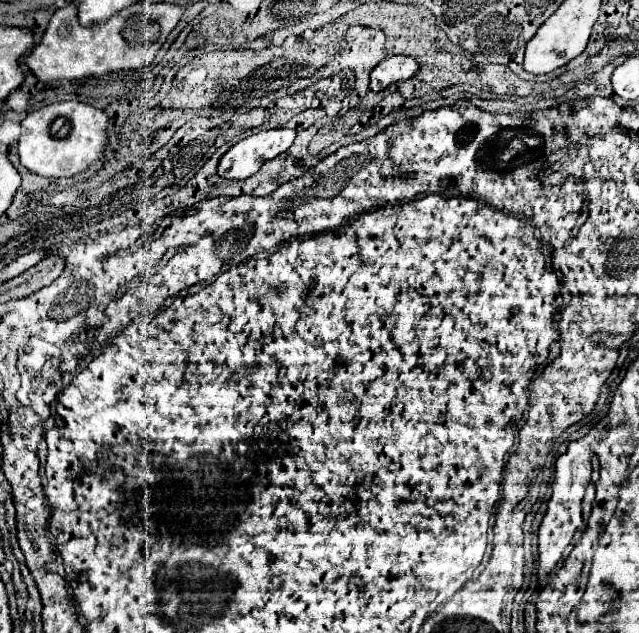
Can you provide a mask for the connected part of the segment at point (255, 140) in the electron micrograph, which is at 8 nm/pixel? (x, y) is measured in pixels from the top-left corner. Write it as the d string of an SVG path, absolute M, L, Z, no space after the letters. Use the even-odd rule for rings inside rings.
M273 128L261 130L245 140L239 140L219 160L217 174L229 180L249 178L263 166L265 160L271 160L289 150L295 140L295 134L297 132L291 128Z

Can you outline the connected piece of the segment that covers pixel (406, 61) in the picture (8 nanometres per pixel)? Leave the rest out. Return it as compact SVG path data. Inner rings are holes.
M387 56L369 74L371 90L373 92L385 90L387 86L391 86L399 80L407 80L407 78L415 76L417 70L419 70L417 62L407 56Z

